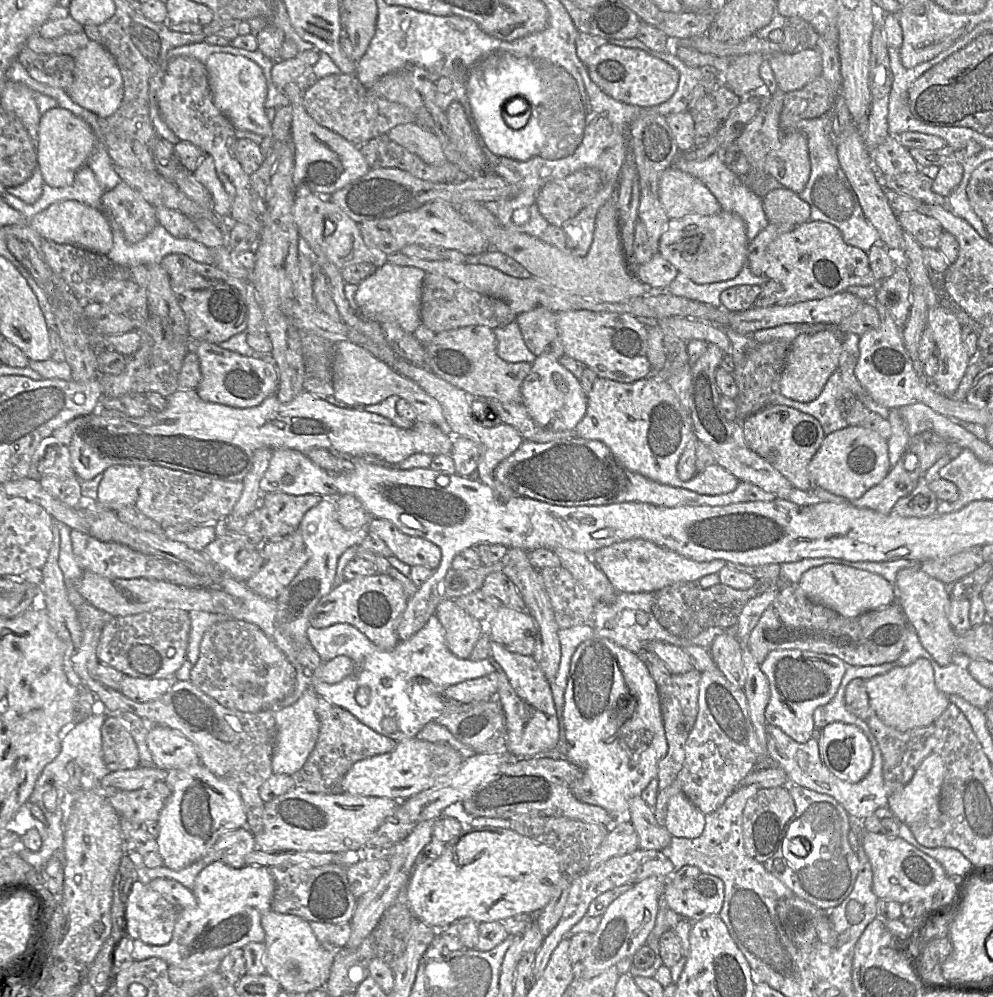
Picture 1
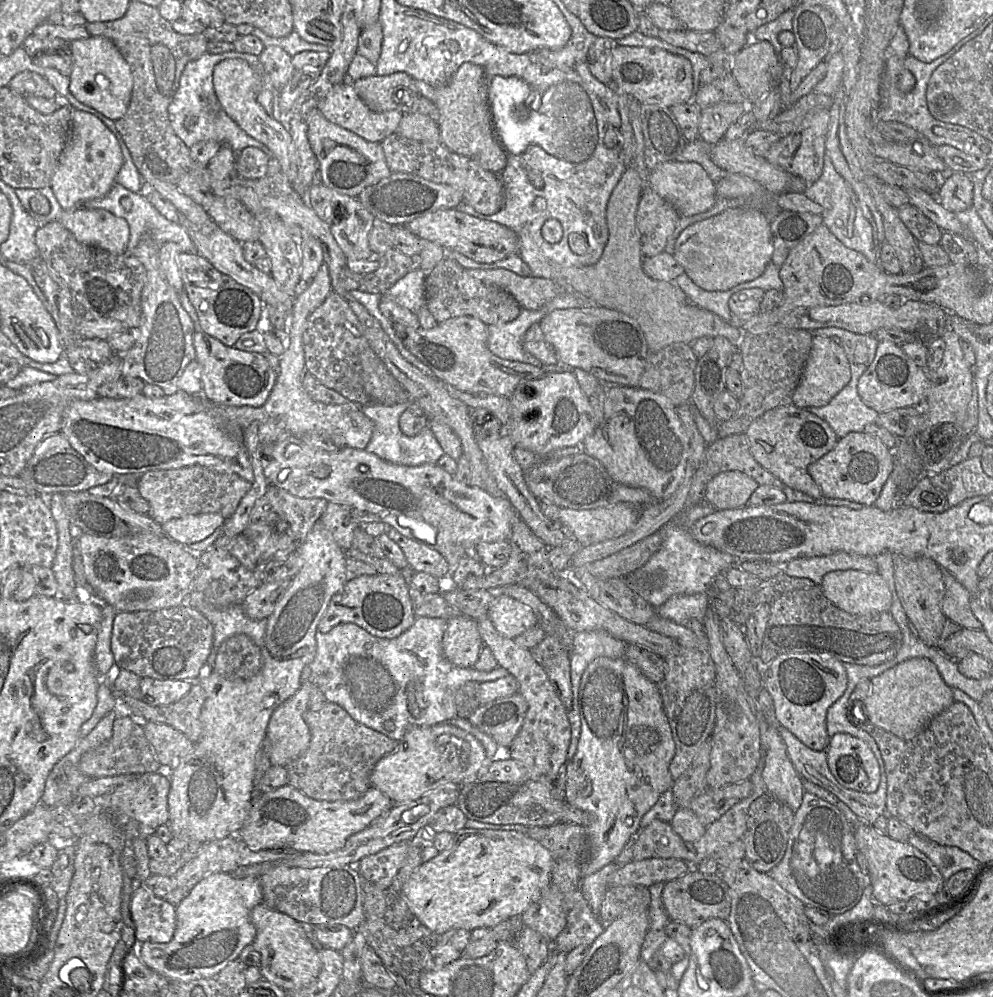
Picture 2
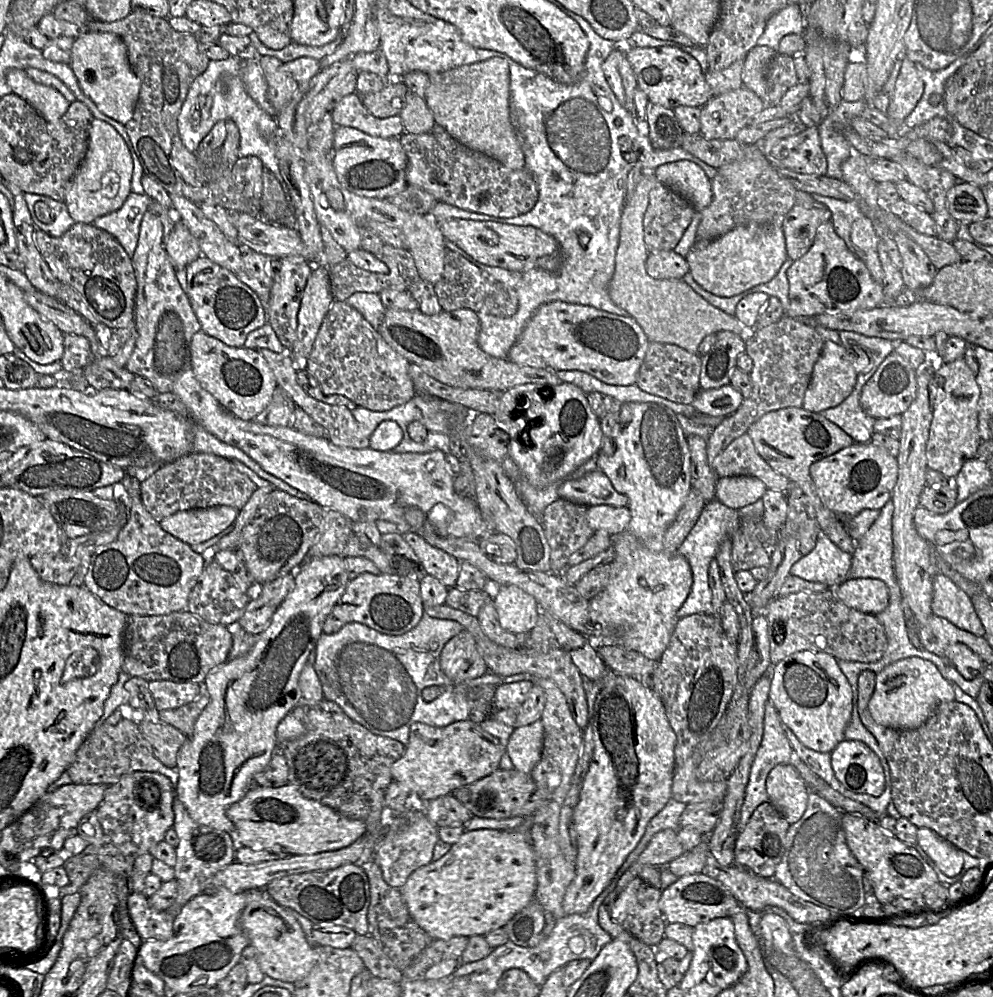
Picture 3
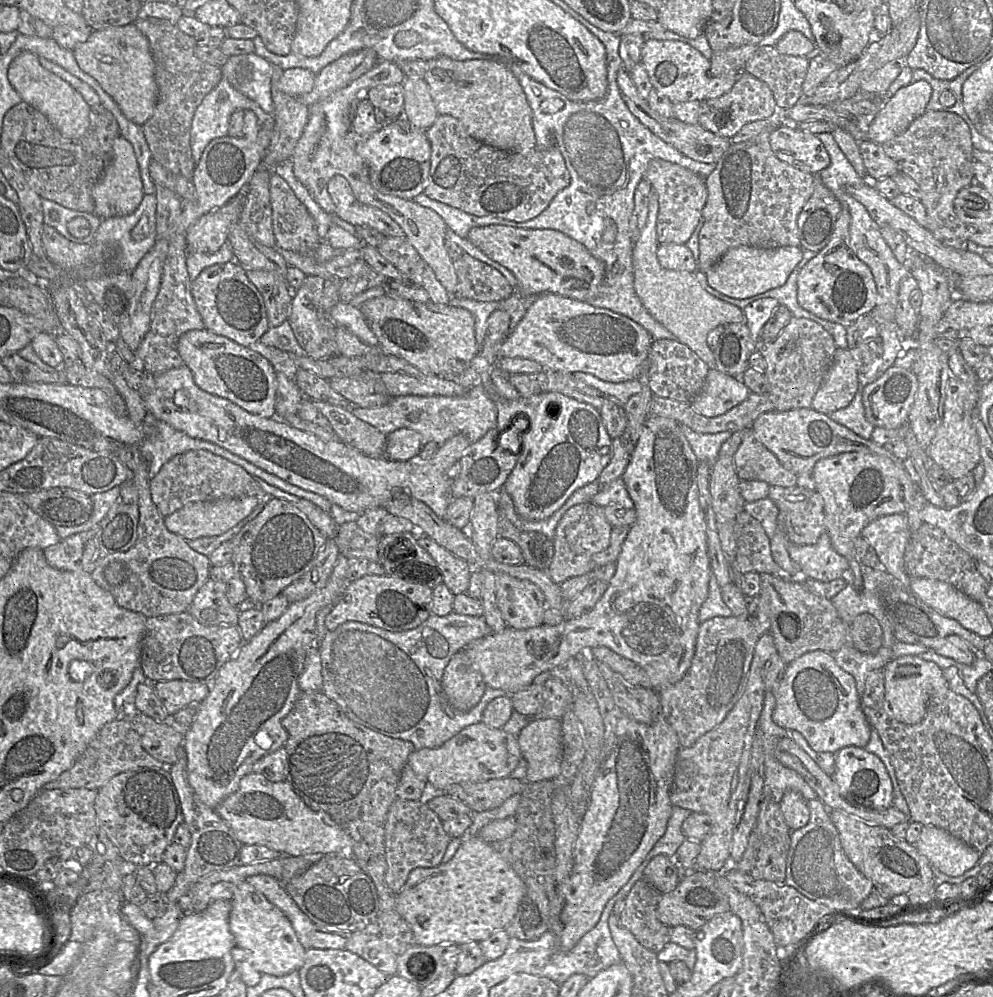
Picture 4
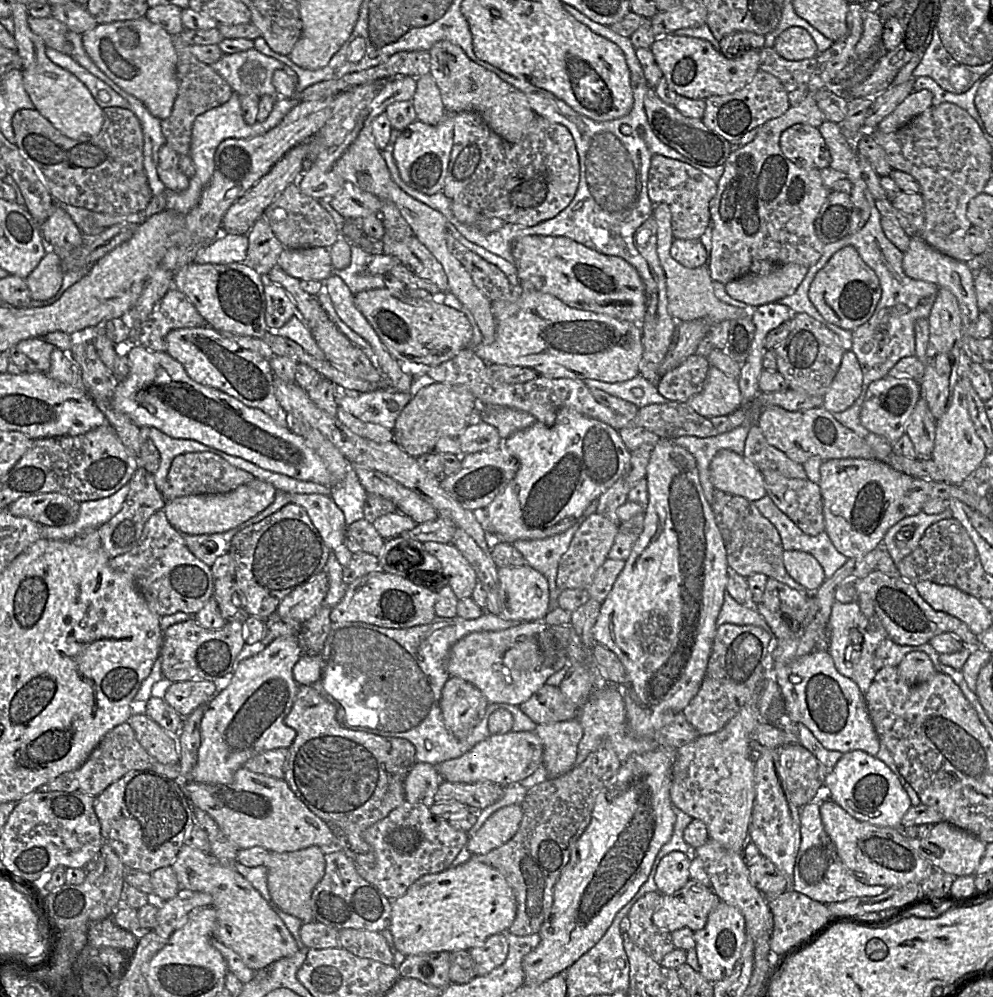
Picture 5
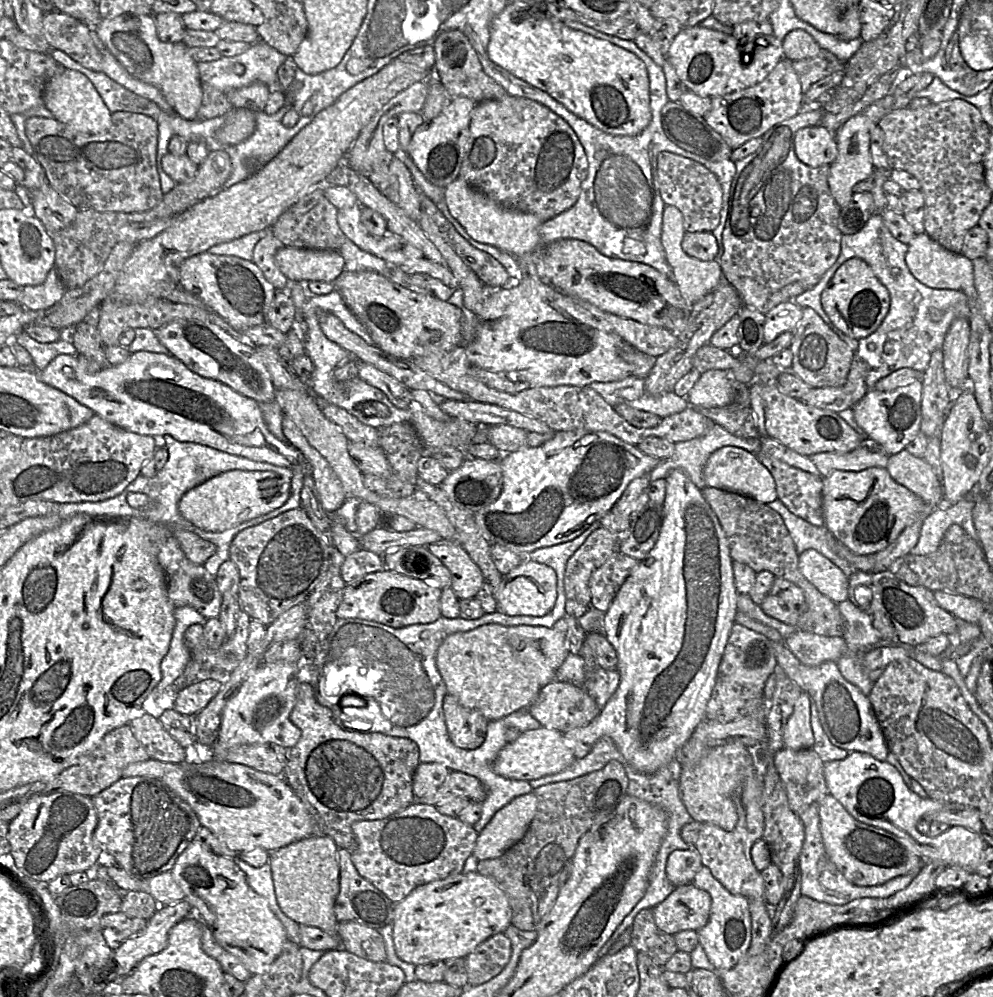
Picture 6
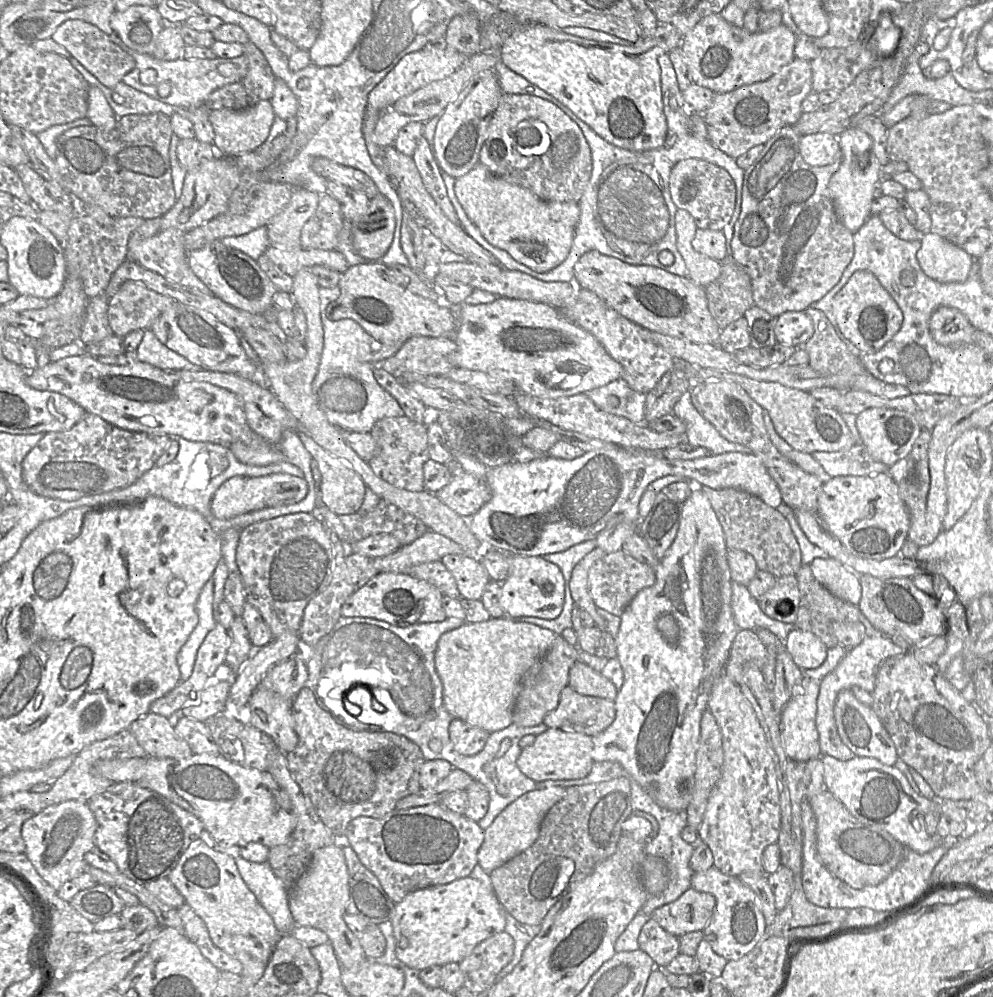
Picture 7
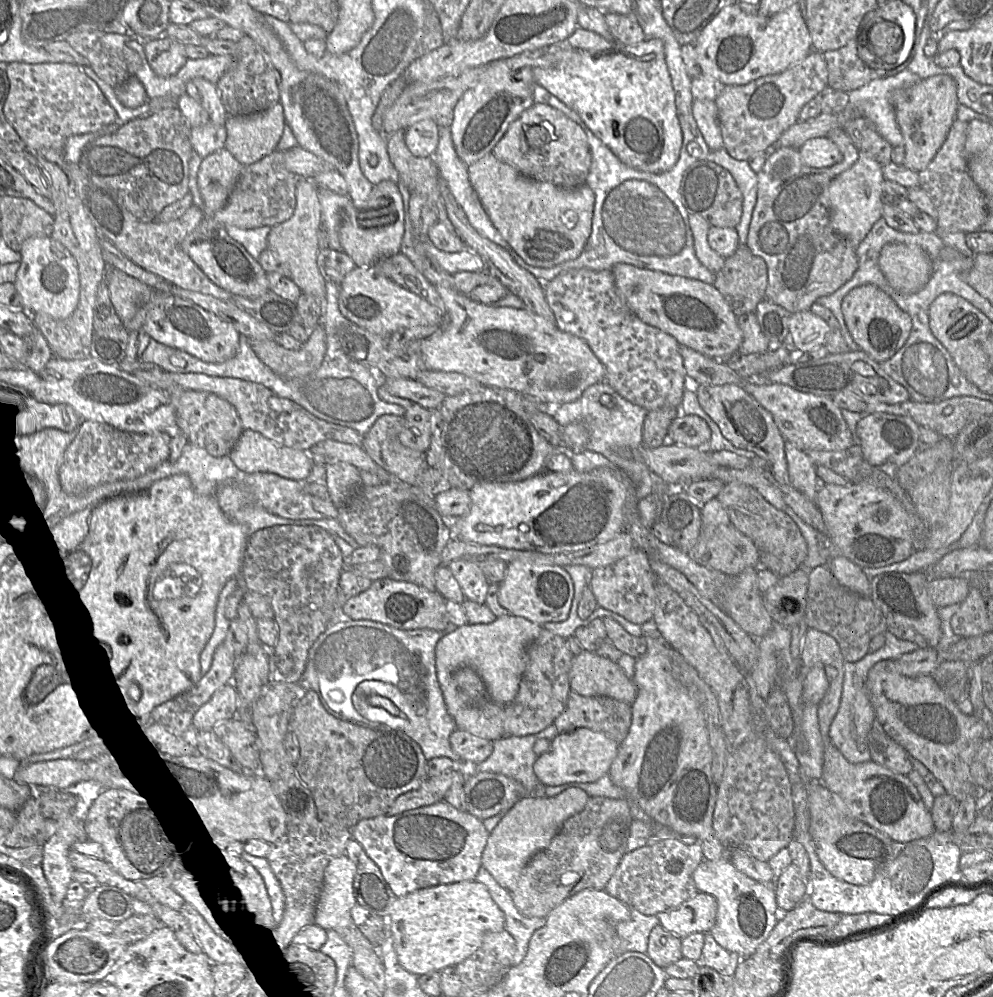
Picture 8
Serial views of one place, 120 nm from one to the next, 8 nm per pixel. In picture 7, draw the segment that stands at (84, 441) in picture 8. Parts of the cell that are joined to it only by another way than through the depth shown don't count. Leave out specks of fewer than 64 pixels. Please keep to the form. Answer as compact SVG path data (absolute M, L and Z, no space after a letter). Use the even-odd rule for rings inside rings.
M86 413L70 429L48 432L38 441L22 462L22 478L37 495L64 501L121 489L155 466L171 438L118 428L97 415Z

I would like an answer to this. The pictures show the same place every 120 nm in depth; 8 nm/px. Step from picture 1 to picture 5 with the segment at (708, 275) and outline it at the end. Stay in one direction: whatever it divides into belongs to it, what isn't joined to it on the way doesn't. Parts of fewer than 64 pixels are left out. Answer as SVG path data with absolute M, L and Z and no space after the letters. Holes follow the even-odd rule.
M755 263L751 271L725 284L725 290L733 299L751 307L775 303L792 295L808 272L797 263Z

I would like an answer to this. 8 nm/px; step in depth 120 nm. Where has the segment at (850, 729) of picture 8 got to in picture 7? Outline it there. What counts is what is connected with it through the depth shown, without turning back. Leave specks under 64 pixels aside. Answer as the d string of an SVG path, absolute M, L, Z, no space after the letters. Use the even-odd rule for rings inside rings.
M860 614L859 622L865 627L866 636L864 640L858 646L849 649L838 666L819 680L816 727L819 734L820 752L822 756L829 755L841 761L848 761L854 758L855 754L842 742L837 732L834 719L834 704L837 695L842 690L850 689L859 702L871 707L873 702L872 692L879 666L886 659L902 655L909 650L894 644L888 636L875 629L863 614Z

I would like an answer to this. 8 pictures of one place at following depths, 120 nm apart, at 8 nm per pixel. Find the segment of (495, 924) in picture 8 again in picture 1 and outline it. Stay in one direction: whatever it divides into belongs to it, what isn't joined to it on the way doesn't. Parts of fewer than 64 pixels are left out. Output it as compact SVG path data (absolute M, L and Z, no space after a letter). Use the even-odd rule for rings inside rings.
M464 820L461 832L446 843L439 857L426 858L415 865L404 898L415 918L435 930L442 930L464 917L471 917L480 924L502 921L516 914L537 914L550 901L563 875L553 848L509 828L472 827L469 820Z

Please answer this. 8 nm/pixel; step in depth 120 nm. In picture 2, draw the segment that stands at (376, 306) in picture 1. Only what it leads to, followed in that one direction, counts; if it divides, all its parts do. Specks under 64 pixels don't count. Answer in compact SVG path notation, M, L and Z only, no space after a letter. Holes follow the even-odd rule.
M419 267L398 280L384 295L399 305L418 313L425 304L426 273Z

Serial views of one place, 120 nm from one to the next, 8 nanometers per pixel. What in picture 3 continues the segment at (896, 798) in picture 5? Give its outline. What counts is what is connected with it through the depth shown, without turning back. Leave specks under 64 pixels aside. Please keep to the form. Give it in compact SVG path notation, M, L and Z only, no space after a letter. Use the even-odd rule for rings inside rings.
M844 739L830 753L836 779L847 790L880 796L885 790L883 767L874 752L864 743Z

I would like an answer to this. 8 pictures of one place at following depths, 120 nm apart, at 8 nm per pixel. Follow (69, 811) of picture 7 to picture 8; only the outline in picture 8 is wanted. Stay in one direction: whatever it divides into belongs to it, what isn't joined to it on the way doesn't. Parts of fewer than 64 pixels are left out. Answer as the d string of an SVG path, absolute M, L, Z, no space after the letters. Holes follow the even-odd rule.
M70 815L59 821L59 827L43 845L42 869L51 888L54 900L63 903L74 868L69 862L73 845L86 837L84 822Z

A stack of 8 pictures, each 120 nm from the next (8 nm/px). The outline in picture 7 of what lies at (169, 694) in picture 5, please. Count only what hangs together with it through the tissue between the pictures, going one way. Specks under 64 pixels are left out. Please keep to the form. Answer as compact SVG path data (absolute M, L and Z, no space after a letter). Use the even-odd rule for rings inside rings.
M212 680L200 695L200 703L184 706L179 712L182 716L205 722L209 718L223 712L229 696L231 682Z

